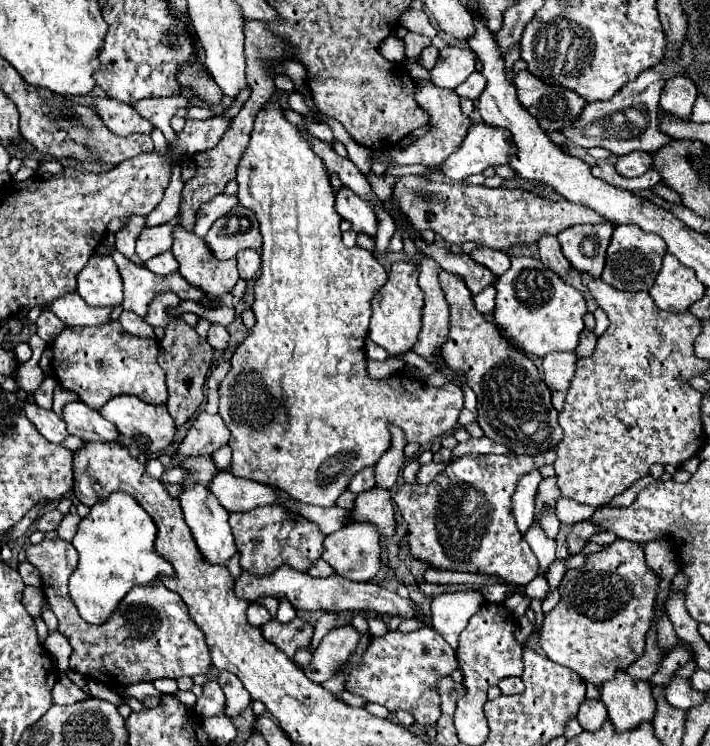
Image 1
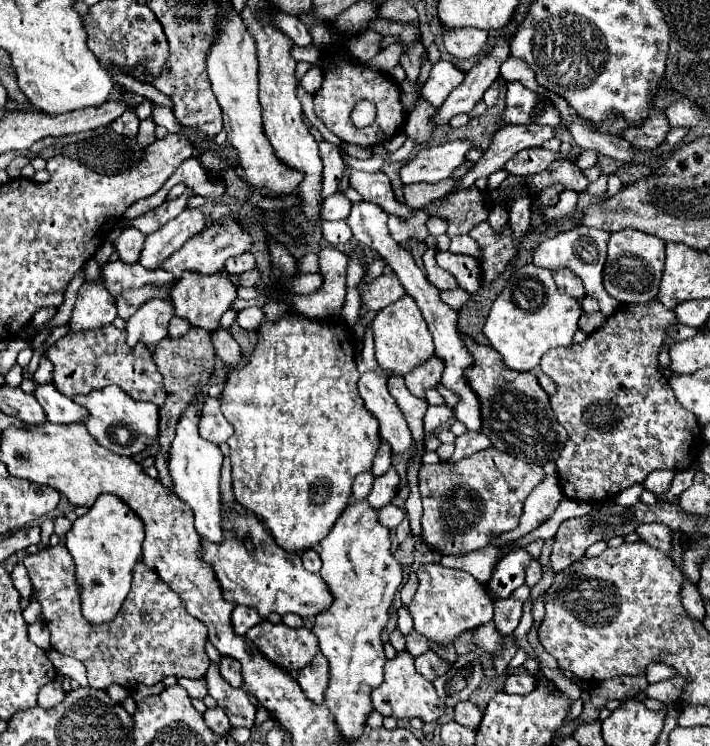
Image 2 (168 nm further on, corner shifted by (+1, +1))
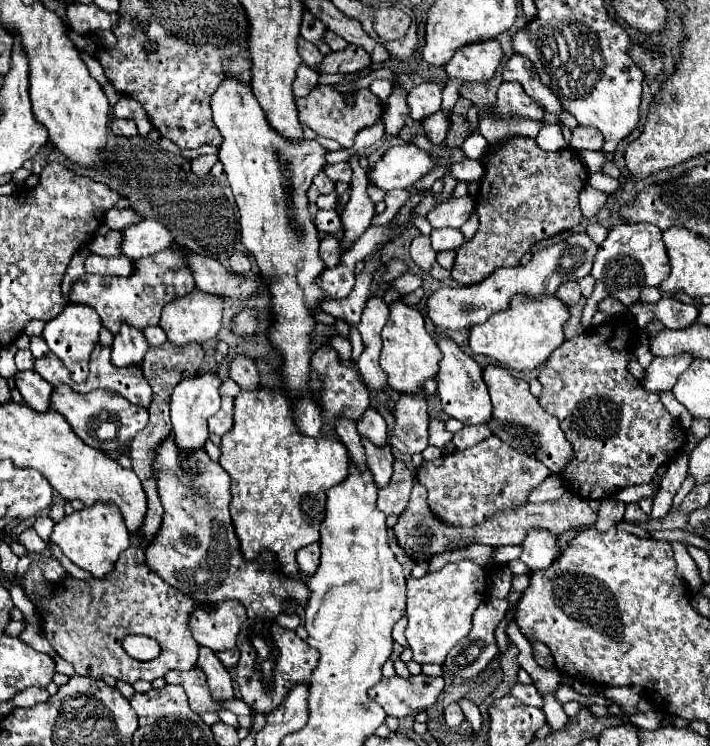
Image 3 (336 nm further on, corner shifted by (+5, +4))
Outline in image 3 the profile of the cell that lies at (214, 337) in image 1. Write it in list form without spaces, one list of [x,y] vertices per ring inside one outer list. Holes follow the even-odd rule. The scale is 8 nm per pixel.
[[[237,356],[235,360],[229,362],[229,374],[231,378],[239,384],[241,390],[259,390],[259,372],[257,366],[243,356]]]

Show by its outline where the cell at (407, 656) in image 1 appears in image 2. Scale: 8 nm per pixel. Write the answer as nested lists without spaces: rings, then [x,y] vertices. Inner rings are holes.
[[[407,649],[397,651],[397,657],[385,663],[385,679],[371,691],[371,703],[381,715],[391,715],[395,719],[419,717],[421,721],[437,721],[445,711],[445,703],[437,697],[433,683],[415,671],[415,657]]]

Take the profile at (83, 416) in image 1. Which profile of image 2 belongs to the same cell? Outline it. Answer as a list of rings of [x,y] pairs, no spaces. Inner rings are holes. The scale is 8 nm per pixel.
[[[37,385],[35,397],[39,399],[39,403],[45,409],[45,415],[51,423],[71,425],[71,423],[83,423],[87,419],[87,411],[83,407],[79,407],[73,399],[61,395],[55,389],[55,385]]]

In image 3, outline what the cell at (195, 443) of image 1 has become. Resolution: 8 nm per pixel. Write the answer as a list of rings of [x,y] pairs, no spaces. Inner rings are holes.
[[[223,396],[219,412],[215,416],[211,416],[211,420],[209,420],[209,432],[223,436],[231,428],[233,428],[233,398]]]

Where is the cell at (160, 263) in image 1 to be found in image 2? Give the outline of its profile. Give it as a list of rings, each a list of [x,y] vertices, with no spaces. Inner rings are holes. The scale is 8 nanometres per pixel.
[[[185,209],[159,231],[147,235],[139,263],[145,269],[159,269],[165,259],[183,247],[193,235],[207,225],[207,215],[201,209]]]

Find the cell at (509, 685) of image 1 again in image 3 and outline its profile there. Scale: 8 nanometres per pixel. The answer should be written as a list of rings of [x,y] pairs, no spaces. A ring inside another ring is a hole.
[[[515,684],[515,686],[511,688],[511,696],[513,696],[513,698],[517,698],[517,700],[521,700],[521,702],[523,702],[523,704],[527,704],[527,706],[543,708],[543,698],[539,696],[539,692],[537,692],[537,688],[535,688],[533,684],[529,684],[529,686]]]

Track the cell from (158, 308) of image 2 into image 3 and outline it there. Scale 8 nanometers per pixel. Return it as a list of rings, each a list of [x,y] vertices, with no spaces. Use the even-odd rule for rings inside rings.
[[[127,324],[115,334],[113,346],[111,346],[111,362],[113,366],[131,366],[141,364],[147,342],[143,340],[143,332],[137,328],[127,328]]]

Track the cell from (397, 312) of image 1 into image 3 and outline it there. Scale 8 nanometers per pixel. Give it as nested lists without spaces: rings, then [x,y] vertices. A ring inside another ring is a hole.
[[[397,300],[389,306],[389,310],[391,310],[391,316],[381,332],[383,348],[381,348],[379,364],[381,364],[383,372],[387,374],[387,384],[391,390],[397,390],[399,394],[413,394],[413,392],[421,390],[425,380],[433,378],[435,372],[439,370],[441,350],[437,346],[437,342],[425,330],[423,314],[417,308],[411,308]]]

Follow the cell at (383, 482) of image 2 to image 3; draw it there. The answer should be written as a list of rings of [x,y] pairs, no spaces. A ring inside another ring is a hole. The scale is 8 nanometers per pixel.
[[[363,438],[363,448],[365,448],[365,456],[367,456],[367,468],[373,472],[375,484],[379,488],[387,486],[391,472],[393,472],[393,454],[391,454],[391,446],[375,446],[371,444],[371,440]]]

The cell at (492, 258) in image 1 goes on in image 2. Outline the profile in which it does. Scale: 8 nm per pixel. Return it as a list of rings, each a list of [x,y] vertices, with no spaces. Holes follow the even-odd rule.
[[[459,235],[455,239],[451,239],[451,247],[449,247],[451,253],[461,253],[461,255],[471,255],[475,259],[481,259],[483,253],[481,253],[481,247],[477,245],[475,239],[471,239],[469,235]]]

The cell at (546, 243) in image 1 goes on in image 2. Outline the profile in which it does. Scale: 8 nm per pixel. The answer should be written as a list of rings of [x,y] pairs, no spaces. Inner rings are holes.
[[[567,267],[557,269],[557,271],[553,273],[553,277],[555,277],[555,283],[557,283],[559,291],[569,293],[569,295],[573,295],[575,299],[579,299],[581,295],[585,295],[585,289],[583,289],[581,279],[579,279],[575,273],[571,273]]]

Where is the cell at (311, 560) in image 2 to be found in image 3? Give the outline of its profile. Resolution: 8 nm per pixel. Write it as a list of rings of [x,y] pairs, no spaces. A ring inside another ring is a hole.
[[[309,544],[297,552],[297,564],[307,576],[311,576],[319,566],[319,556],[321,556],[319,544]]]

